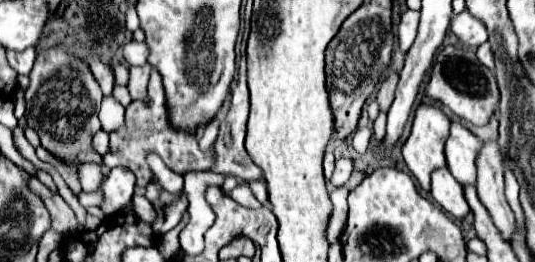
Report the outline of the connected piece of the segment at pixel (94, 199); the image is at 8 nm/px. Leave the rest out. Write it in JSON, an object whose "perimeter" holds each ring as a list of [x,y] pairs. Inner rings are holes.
{"perimeter":[[[97,190],[97,192],[93,192],[93,194],[87,194],[87,192],[81,192],[81,194],[79,194],[79,202],[81,202],[85,208],[89,208],[89,206],[99,206],[101,200],[103,200],[101,190]]]}

